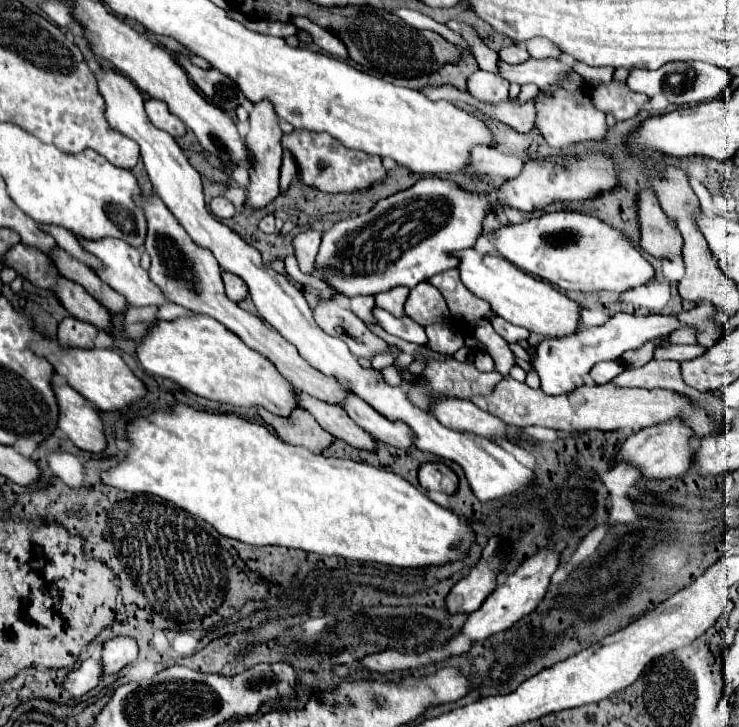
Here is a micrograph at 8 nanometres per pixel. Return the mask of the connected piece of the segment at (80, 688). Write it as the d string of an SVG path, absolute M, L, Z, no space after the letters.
M86 659L78 669L68 673L68 679L62 683L62 687L74 697L80 699L84 693L94 689L100 683L100 661L98 659Z

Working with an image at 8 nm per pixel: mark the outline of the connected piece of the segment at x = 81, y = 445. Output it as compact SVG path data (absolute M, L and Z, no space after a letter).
M54 385L54 391L60 405L58 427L70 437L70 441L78 449L102 453L108 441L104 433L104 423L94 405L88 399L84 399L78 391L74 391L70 385Z

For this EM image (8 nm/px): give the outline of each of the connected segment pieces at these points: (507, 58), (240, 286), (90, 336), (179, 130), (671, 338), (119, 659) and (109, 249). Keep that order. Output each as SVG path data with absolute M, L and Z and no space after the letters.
M510 45L510 47L506 47L506 49L502 49L500 53L500 61L504 61L504 63L510 63L510 65L518 65L518 63L524 63L528 57L530 57L530 53L528 53L528 49L524 49L522 45Z
M222 273L222 279L224 279L226 295L228 295L228 299L232 299L234 303L240 303L240 301L248 295L248 287L246 287L246 283L244 283L240 277L236 277L236 275L232 275L232 273Z
M66 317L58 325L58 345L64 349L76 347L76 349L92 349L94 347L94 337L98 329L78 321L76 317Z
M146 99L144 105L146 105L146 113L148 113L150 121L158 129L168 131L174 137L182 137L184 135L184 131L186 131L184 123L180 123L180 119L168 111L168 105L164 101L160 101L160 99Z
M680 329L680 331L674 331L666 337L664 343L660 343L658 347L666 347L666 345L686 345L686 343L696 343L696 331L694 329Z
M116 637L104 645L102 671L104 675L114 675L138 657L136 641L130 637Z
M106 237L106 239L100 239L100 241L84 241L84 239L80 239L80 241L82 241L86 251L96 255L104 263L104 269L96 271L96 275L100 279L104 279L104 283L108 283L114 291L122 293L128 299L130 305L134 305L134 307L148 307L148 305L162 307L166 303L164 293L160 291L160 287L156 287L156 283L150 281L148 271L138 267L138 263L140 263L140 251L138 249L128 247L128 243L114 239L114 237Z

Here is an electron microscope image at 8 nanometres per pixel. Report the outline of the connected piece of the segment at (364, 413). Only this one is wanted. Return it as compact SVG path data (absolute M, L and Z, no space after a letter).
M350 395L342 407L374 439L388 443L392 447L398 447L398 449L414 447L416 435L412 433L410 427L406 427L406 423L390 421L388 417L380 415L378 411L372 411L372 407L368 407L368 403L364 403L358 395Z

